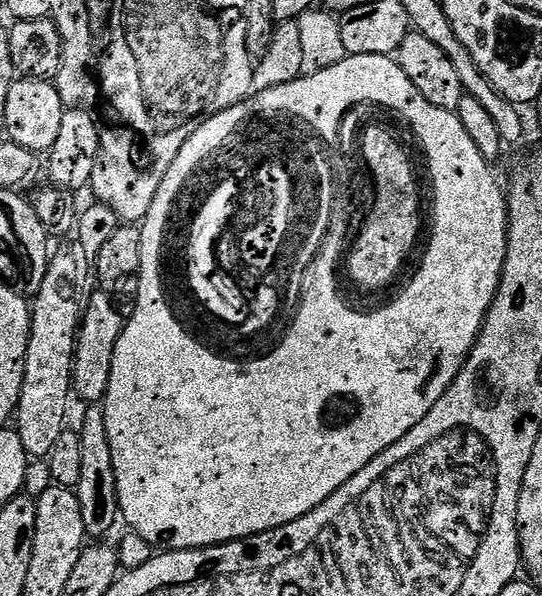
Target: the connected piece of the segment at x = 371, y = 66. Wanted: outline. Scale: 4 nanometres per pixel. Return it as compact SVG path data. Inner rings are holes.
M360 54L359 56L346 56L336 65L328 67L326 70L320 70L319 73L305 75L299 84L289 84L284 90L275 90L269 92L266 96L267 104L271 107L292 106L300 114L305 114L310 123L318 124L322 136L318 140L306 140L306 136L298 136L298 132L290 132L294 140L282 148L282 152L310 152L306 160L314 160L314 164L302 164L298 168L298 216L302 216L302 228L310 228L310 232L302 232L302 236L310 236L310 240L302 240L301 253L298 255L302 260L306 256L311 256L314 252L314 244L318 244L318 236L322 236L322 226L326 226L326 204L330 204L330 176L370 176L370 188L374 188L374 200L366 200L366 229L362 230L360 247L356 250L356 256L349 265L356 270L356 275L363 282L376 284L379 281L386 281L388 276L366 276L366 268L386 268L386 273L390 274L393 269L398 268L398 260L406 256L406 248L410 248L410 240L414 240L414 232L418 224L418 203L414 197L414 171L416 164L410 161L410 156L404 149L398 145L396 137L390 133L390 128L400 128L402 130L410 129L414 131L416 139L422 143L422 148L426 151L426 164L430 167L428 179L432 185L432 199L436 206L436 219L439 224L439 233L435 235L432 246L428 246L428 254L424 261L422 273L418 280L414 280L414 288L394 304L394 308L386 308L386 312L381 312L378 316L364 318L362 316L353 316L351 312L346 312L342 308L342 303L338 300L336 290L338 289L337 275L332 271L332 260L318 260L318 265L313 268L313 278L307 279L304 284L304 302L297 305L298 317L294 320L294 325L290 324L288 334L291 339L286 340L286 348L278 351L278 356L270 356L269 362L262 364L250 364L244 370L238 370L235 365L222 364L216 362L213 357L205 356L199 348L193 348L190 340L184 339L180 330L180 325L174 324L174 320L166 312L166 304L158 300L158 282L152 280L138 280L138 294L136 297L136 310L125 321L120 342L116 342L116 350L112 354L112 378L108 378L108 390L106 399L101 405L104 414L104 426L108 426L108 446L112 446L112 470L116 470L116 494L118 495L118 511L121 519L126 520L126 528L129 531L140 534L146 542L151 544L155 550L165 550L167 552L183 552L193 548L212 548L215 544L227 544L233 540L243 540L249 536L255 536L261 532L267 532L273 528L284 526L304 514L308 514L316 506L320 506L344 482L351 480L357 472L364 470L372 458L376 458L388 446L400 442L436 402L452 386L456 374L464 366L472 346L482 329L484 318L492 306L492 302L498 293L500 278L504 270L506 261L506 247L508 238L506 237L506 221L508 213L506 211L506 192L498 185L498 180L494 177L494 168L492 164L485 160L484 155L476 148L475 142L468 136L468 131L458 117L457 112L440 110L440 106L432 106L428 98L418 95L416 86L404 74L404 70L398 64L394 56L377 56L376 54ZM306 212L314 216L314 224L306 224Z

